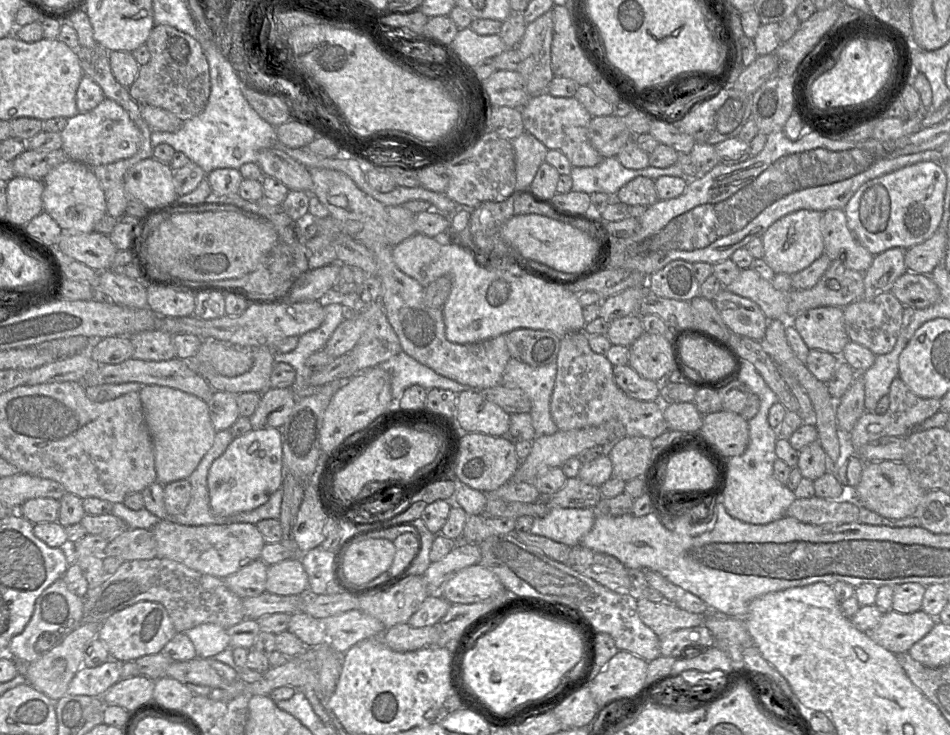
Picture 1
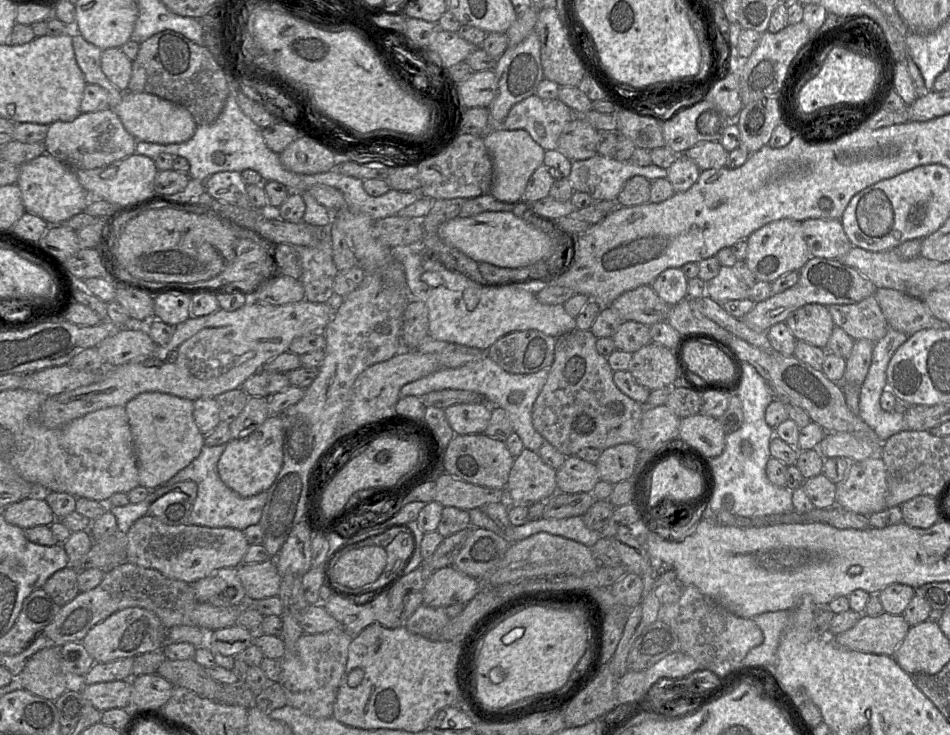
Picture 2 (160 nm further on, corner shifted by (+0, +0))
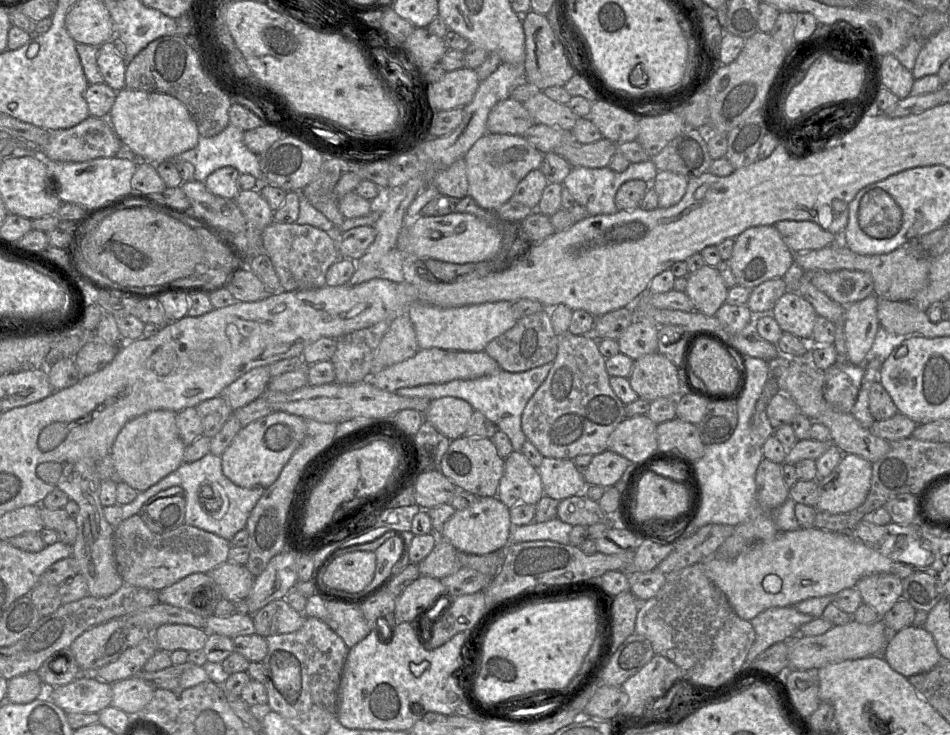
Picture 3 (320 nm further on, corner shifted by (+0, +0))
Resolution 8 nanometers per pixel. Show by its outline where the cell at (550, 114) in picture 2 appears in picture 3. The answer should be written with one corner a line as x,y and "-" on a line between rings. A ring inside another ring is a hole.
509,97
498,102
490,110
487,132
523,136
534,124
523,103

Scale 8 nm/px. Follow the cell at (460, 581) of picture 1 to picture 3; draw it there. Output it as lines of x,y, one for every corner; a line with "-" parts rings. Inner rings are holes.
420,576
396,598
394,623
421,621
428,609
446,595
447,590
440,579

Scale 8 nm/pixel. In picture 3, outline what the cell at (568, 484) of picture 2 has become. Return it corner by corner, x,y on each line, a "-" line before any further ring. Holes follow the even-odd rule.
544,457
538,466
544,494
556,500
581,494
587,483
572,459

